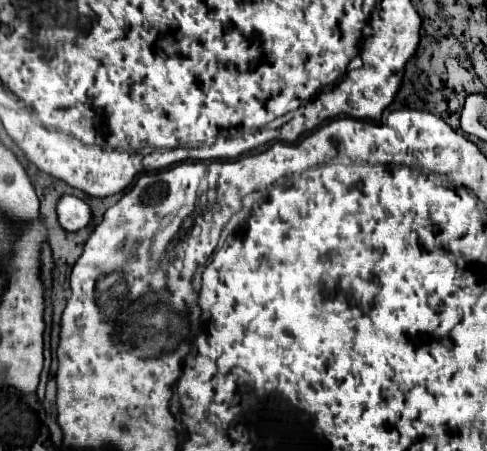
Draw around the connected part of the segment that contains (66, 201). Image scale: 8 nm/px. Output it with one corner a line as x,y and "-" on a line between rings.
68,194
58,200
56,214
60,228
64,228
66,232
78,232
90,222
90,208
86,206
86,202

